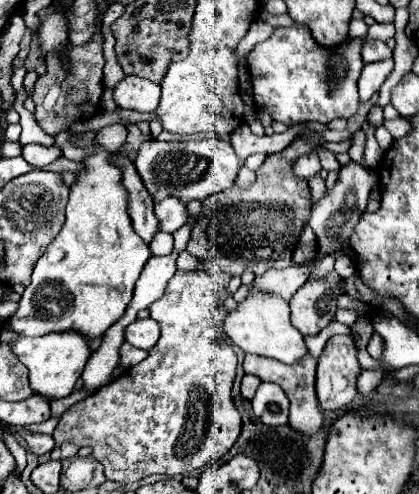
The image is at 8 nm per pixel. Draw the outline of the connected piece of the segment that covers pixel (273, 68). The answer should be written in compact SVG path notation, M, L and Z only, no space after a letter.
M292 24L292 26L278 26L274 28L272 36L260 44L254 46L254 50L248 54L248 74L252 80L252 94L254 94L254 104L258 110L264 110L272 116L272 120L290 126L304 124L304 122L322 122L328 124L334 118L350 118L358 110L358 90L356 82L358 76L364 68L360 48L364 40L382 40L386 42L388 38L394 36L394 24L372 24L362 38L348 38L344 44L326 48L320 46L312 36L308 26L304 24Z

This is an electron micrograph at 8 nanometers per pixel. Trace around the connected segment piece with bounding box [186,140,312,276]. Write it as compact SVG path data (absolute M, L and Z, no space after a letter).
M294 140L286 150L266 156L264 164L256 170L256 180L250 188L232 186L224 192L208 196L202 202L202 212L192 228L186 250L202 260L216 262L230 276L252 270L256 276L270 268L286 268L292 264L292 244L296 246L302 226L308 222L310 190L300 186L300 180L292 176L292 160L312 152L308 144Z

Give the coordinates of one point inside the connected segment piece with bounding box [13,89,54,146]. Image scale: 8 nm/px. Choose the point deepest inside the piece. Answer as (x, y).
(31, 133)

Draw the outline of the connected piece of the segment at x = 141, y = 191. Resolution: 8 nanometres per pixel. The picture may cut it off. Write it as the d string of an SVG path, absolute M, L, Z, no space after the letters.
M114 154L114 162L122 168L124 174L124 186L130 192L130 220L134 226L134 232L150 246L156 232L160 230L160 222L154 214L152 198L148 196L148 190L144 188L142 180L136 176L136 170L132 168L132 160L120 154Z

